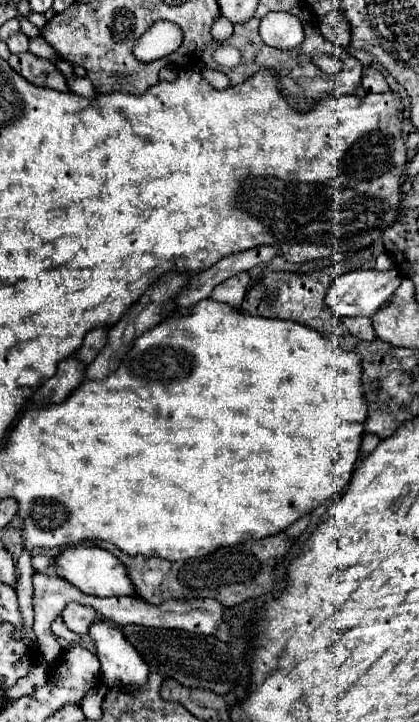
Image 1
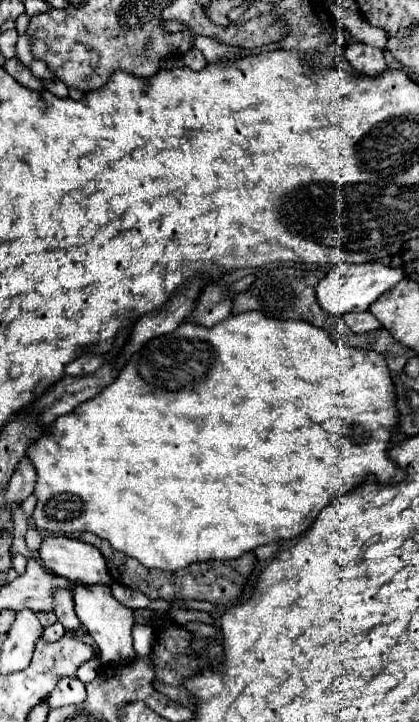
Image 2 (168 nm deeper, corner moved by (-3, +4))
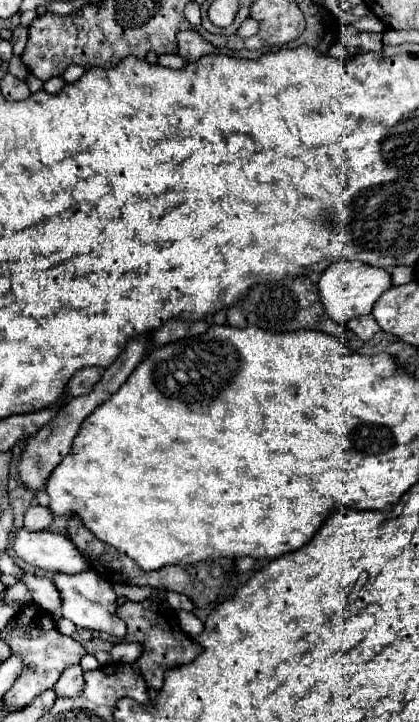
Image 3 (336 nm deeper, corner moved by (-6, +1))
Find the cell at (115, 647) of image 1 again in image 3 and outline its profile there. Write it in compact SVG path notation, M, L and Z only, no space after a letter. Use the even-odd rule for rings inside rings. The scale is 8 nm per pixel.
M89 570L89 572L77 574L77 576L55 574L53 582L55 582L57 590L61 592L63 618L71 620L77 628L105 632L109 636L115 636L115 638L123 640L123 636L127 634L125 622L115 614L115 610L117 610L117 594L113 592L113 586L107 580L103 580L99 574Z

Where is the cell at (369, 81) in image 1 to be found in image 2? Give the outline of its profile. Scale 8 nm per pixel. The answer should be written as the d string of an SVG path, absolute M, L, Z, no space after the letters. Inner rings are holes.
M354 38L348 41L348 49L346 49L346 57L352 63L354 69L368 73L368 75L380 75L382 69L386 71L386 63L384 63L384 53L376 47L368 47Z

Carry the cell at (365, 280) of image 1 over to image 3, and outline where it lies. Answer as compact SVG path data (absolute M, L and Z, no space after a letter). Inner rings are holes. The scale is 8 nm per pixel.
M339 262L339 264L329 266L321 274L319 284L317 284L325 314L339 324L347 324L351 318L369 314L375 300L383 292L387 292L391 286L393 286L391 274L387 274L383 268L367 266L367 264L361 264L361 262Z

